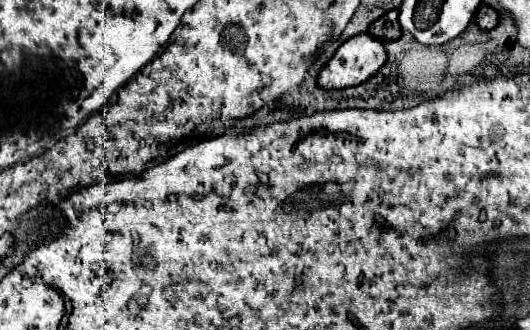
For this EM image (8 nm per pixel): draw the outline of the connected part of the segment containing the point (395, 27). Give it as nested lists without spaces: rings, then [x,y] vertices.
[[[379,20],[379,22],[375,22],[373,26],[371,26],[371,32],[373,32],[373,36],[379,32],[381,36],[375,36],[375,38],[381,38],[381,40],[397,40],[397,38],[401,38],[401,26],[399,26],[399,22],[383,22],[383,20]]]

